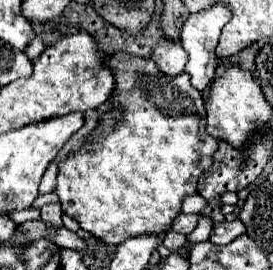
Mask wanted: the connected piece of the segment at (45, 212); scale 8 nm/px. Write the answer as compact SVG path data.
M48 203L40 209L40 219L46 223L46 227L50 229L62 229L64 223L62 223L62 209L60 205L54 205L54 203Z

